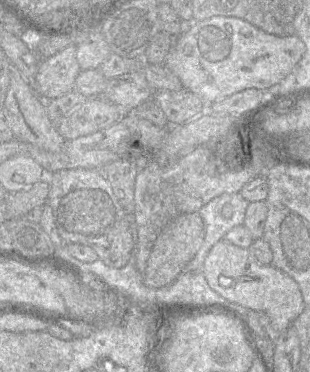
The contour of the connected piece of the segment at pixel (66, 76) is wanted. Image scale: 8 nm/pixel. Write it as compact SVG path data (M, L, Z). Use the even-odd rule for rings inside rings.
M71 44L52 57L41 59L35 77L34 91L45 101L53 100L74 90L77 76L82 71L76 58L77 45Z

